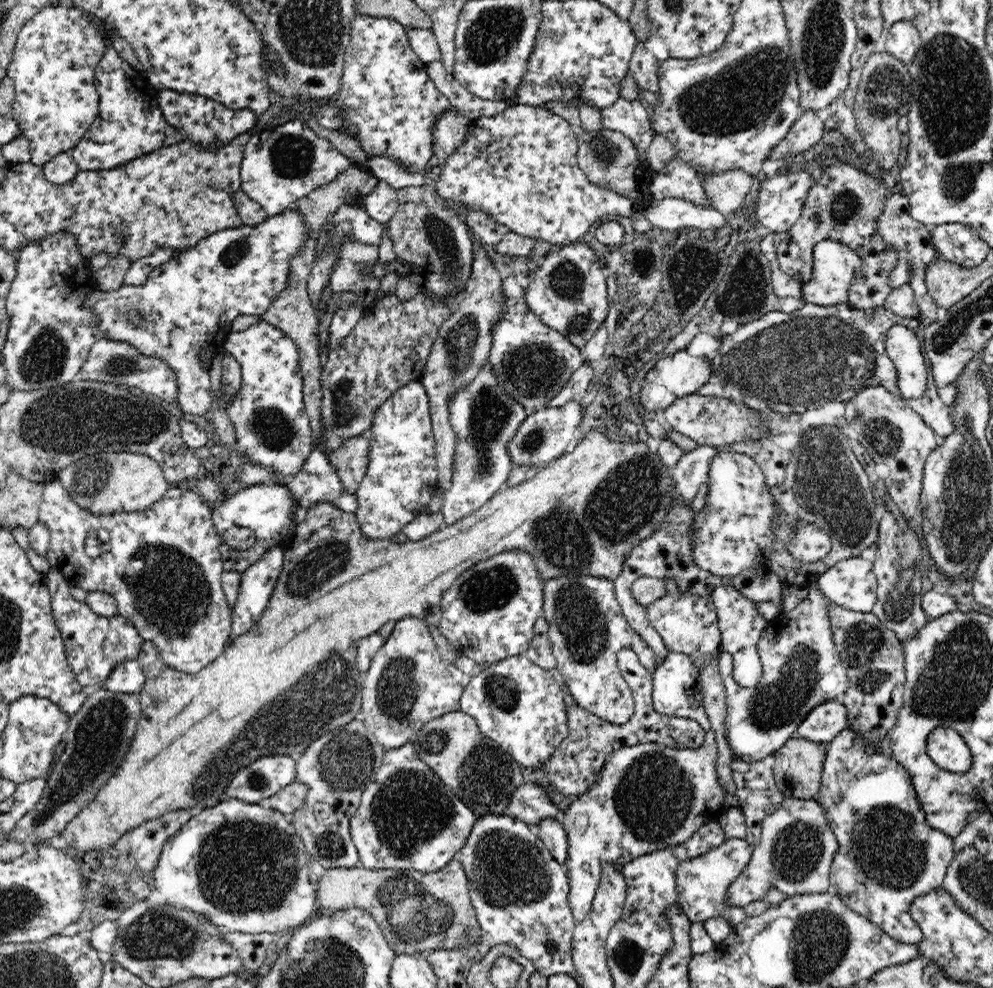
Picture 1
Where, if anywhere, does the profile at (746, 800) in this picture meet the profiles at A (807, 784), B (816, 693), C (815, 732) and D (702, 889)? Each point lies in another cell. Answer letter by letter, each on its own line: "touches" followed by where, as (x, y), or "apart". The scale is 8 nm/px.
A: touches (776, 783)
B: touches (745, 760)
C: apart
D: touches (748, 842)

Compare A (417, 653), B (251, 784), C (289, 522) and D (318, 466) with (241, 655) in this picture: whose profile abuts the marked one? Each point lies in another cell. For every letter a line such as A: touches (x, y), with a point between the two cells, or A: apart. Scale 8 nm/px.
A: touches (430, 634)
B: touches (253, 761)
C: touches (292, 534)
D: touches (329, 503)

